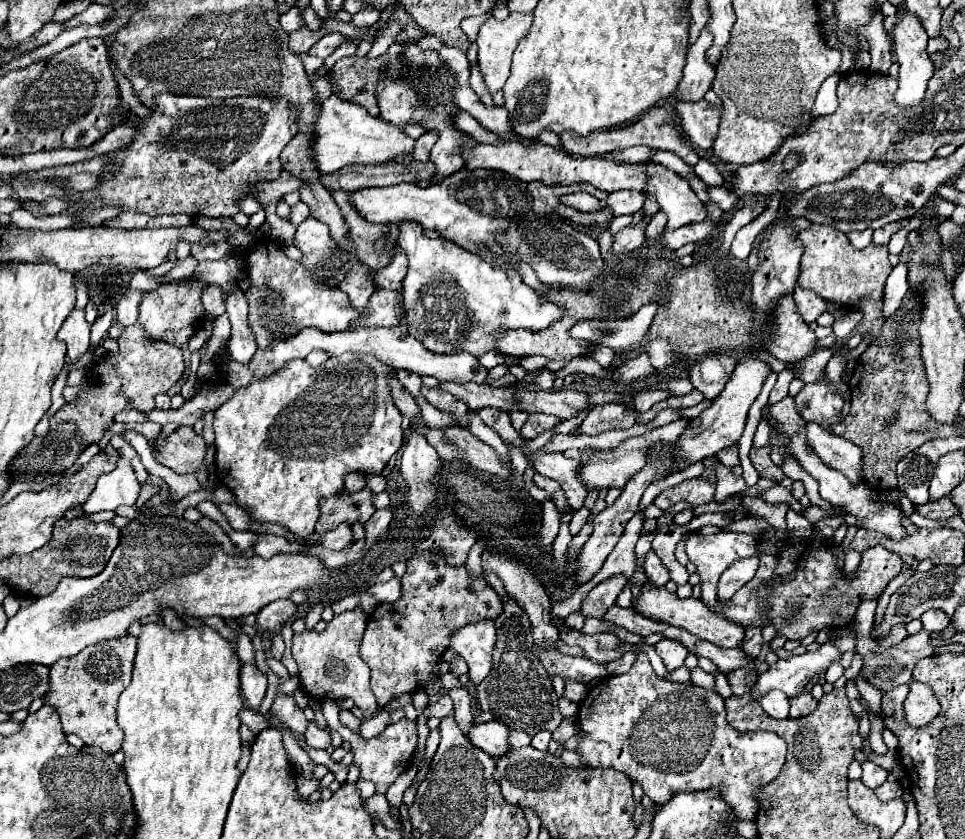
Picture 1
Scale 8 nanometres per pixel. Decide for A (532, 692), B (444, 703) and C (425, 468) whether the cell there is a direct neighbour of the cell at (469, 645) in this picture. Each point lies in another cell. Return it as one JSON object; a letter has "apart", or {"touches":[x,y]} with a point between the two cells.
{"A":{"touches":[492,652]},"B":"apart","C":"apart"}

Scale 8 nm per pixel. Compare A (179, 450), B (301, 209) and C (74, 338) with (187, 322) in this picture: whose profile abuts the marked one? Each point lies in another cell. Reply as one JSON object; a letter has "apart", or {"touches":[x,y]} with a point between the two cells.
{"A":"apart","B":"apart","C":"apart"}

